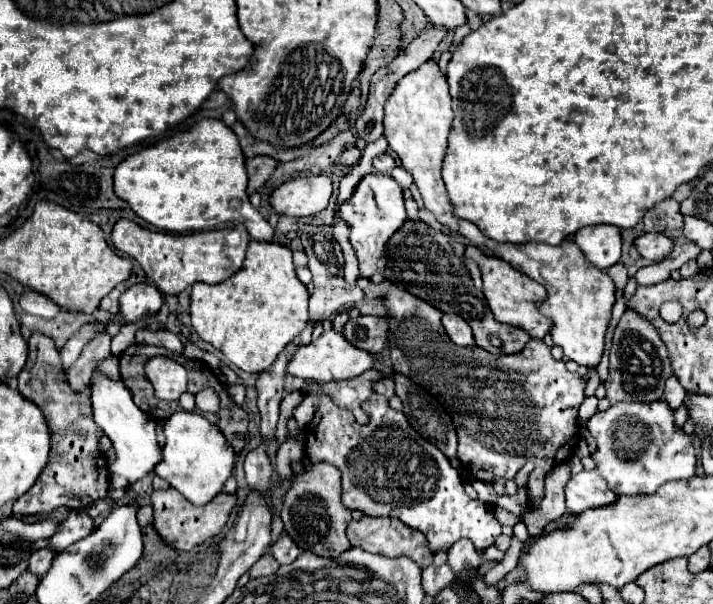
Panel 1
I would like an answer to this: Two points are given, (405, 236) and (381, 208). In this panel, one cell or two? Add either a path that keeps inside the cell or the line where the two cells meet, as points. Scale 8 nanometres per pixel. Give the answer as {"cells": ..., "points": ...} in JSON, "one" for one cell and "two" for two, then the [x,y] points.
{"cells":"two","points":[[382,273],[386,266],[386,243],[400,229],[407,218]]}

